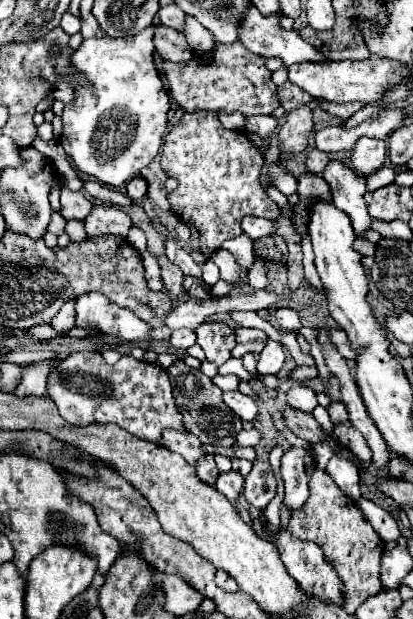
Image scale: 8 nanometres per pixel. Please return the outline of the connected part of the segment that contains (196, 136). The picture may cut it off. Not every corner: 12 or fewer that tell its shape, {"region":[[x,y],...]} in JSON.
{"region":[[212,111],[184,113],[160,165],[210,259],[244,215],[278,219],[264,157]]}

